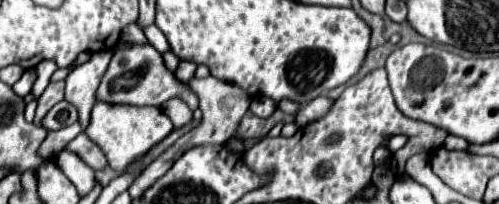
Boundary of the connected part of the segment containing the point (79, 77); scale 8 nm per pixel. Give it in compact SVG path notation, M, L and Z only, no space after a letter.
M112 50L94 52L86 64L74 68L66 78L64 100L76 106L82 132L88 128L90 110L96 102L96 90L100 86L100 78L104 76L104 70L108 68L110 58L112 58Z

